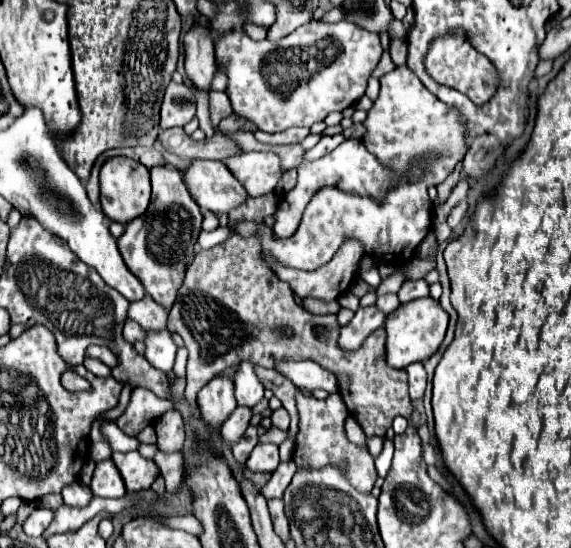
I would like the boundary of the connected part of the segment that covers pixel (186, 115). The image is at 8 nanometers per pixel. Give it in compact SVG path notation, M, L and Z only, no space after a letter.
M170 84L166 88L166 96L162 102L162 120L160 128L186 126L196 116L196 102L186 84Z

